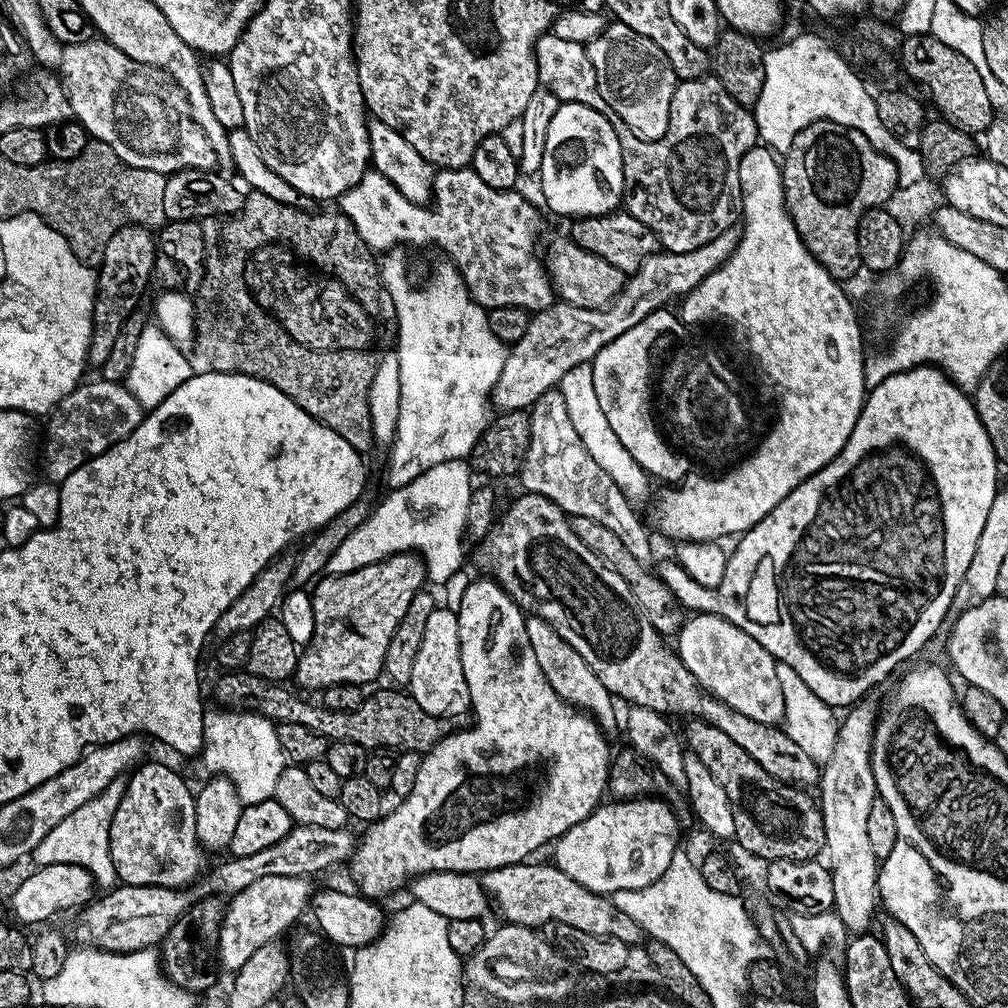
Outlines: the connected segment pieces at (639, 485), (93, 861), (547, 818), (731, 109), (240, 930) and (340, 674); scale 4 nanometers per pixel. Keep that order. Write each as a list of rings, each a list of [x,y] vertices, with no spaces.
[[[591,363],[574,366],[572,370],[567,371],[560,380],[558,391],[562,394],[562,398],[566,398],[566,410],[570,413],[570,422],[574,422],[574,430],[578,430],[578,438],[582,438],[582,446],[590,450],[590,458],[594,458],[594,462],[598,462],[598,466],[602,466],[602,470],[606,470],[606,474],[610,474],[610,478],[618,482],[618,490],[622,490],[627,500],[639,502],[646,499],[650,477],[641,470],[638,462],[634,462],[634,458],[630,458],[630,450],[626,450],[626,446],[618,442],[618,434],[614,434],[610,422],[606,422],[606,414],[602,414],[598,394],[594,394]]]
[[[123,779],[110,782],[98,798],[90,798],[83,806],[78,806],[74,814],[62,818],[46,838],[42,838],[40,845],[32,851],[31,859],[37,860],[37,865],[46,864],[73,864],[82,866],[92,875],[101,889],[108,890],[117,883],[118,877],[114,870],[114,862],[110,854],[110,822],[114,822],[114,810],[118,810],[118,802],[122,802],[125,781]]]
[[[491,578],[476,580],[464,592],[464,601],[456,612],[458,618],[458,638],[462,650],[462,674],[466,674],[466,686],[470,690],[472,699],[471,711],[476,712],[476,725],[473,728],[457,730],[438,742],[428,751],[420,761],[418,778],[414,782],[414,790],[399,801],[396,809],[389,811],[379,820],[367,825],[363,829],[364,837],[359,837],[353,851],[350,867],[352,867],[352,880],[355,891],[361,896],[381,898],[396,892],[400,887],[407,885],[410,878],[415,878],[427,872],[466,872],[469,874],[483,874],[501,868],[507,864],[518,864],[529,859],[531,852],[539,850],[543,844],[551,845],[560,839],[570,826],[578,826],[578,822],[586,819],[592,811],[605,799],[608,787],[608,766],[610,751],[604,736],[600,733],[601,725],[591,715],[573,707],[554,692],[553,686],[546,680],[538,661],[534,656],[534,649],[530,646],[527,637],[526,616],[519,604],[515,604],[504,589]]]
[[[551,34],[542,35],[536,43],[536,69],[540,84],[550,89],[561,102],[585,104],[608,117],[622,146],[623,207],[658,237],[661,249],[669,252],[696,251],[737,223],[742,212],[738,169],[745,154],[757,147],[756,118],[745,105],[734,102],[734,98],[726,94],[722,82],[715,74],[705,74],[693,80],[680,80],[670,102],[670,122],[666,134],[662,134],[662,138],[657,140],[643,140],[635,136],[630,126],[626,126],[626,122],[622,122],[622,118],[618,118],[618,114],[612,111],[606,98],[602,98],[585,45],[566,42]]]
[[[302,876],[294,878],[262,878],[227,901],[224,921],[218,938],[220,967],[235,970],[246,966],[248,959],[261,946],[281,939],[280,935],[309,907],[313,885]]]
[[[412,552],[398,553],[387,560],[364,565],[346,574],[321,575],[310,588],[314,606],[314,634],[310,642],[303,645],[302,651],[297,655],[295,683],[300,683],[301,689],[317,688],[317,690],[323,690],[335,684],[368,686],[376,675],[379,677],[383,673],[390,638],[394,638],[394,630],[398,630],[398,622],[402,622],[402,614],[406,614],[414,594],[422,591],[425,584],[424,563],[419,555]]]

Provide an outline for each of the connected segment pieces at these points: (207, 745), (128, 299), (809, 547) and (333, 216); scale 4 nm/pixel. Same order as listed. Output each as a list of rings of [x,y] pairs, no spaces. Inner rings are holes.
[[[231,710],[205,711],[202,761],[208,774],[219,774],[234,782],[238,798],[245,804],[257,804],[274,797],[278,774],[286,767],[284,751],[278,746],[276,724],[253,712]]]
[[[136,225],[122,227],[106,244],[103,260],[96,272],[96,294],[92,311],[92,330],[87,363],[91,369],[98,370],[106,362],[115,339],[122,329],[126,312],[135,309],[141,303],[140,298],[143,296],[148,282],[151,283],[155,262],[155,237],[149,229]]]
[[[921,366],[918,368],[911,368],[905,372],[894,374],[890,378],[886,378],[878,386],[874,386],[868,393],[864,402],[864,408],[860,412],[858,422],[854,426],[854,430],[850,434],[850,438],[846,442],[846,446],[835,456],[830,463],[822,466],[822,470],[818,470],[810,478],[806,478],[794,490],[790,490],[790,494],[786,494],[786,498],[782,498],[782,502],[778,502],[778,506],[774,506],[774,510],[770,510],[770,514],[766,514],[766,518],[762,518],[762,522],[758,522],[749,530],[743,533],[735,541],[736,549],[724,561],[724,573],[722,574],[722,582],[716,588],[707,588],[698,582],[694,582],[694,578],[685,568],[683,568],[675,559],[664,560],[660,565],[654,568],[657,576],[660,577],[661,582],[666,586],[671,599],[678,602],[684,608],[689,608],[687,611],[692,614],[699,614],[701,612],[708,612],[712,616],[721,616],[730,622],[734,622],[734,626],[738,626],[738,630],[746,630],[746,634],[750,634],[750,638],[754,638],[754,642],[758,642],[761,646],[773,656],[777,662],[791,666],[798,674],[798,678],[802,678],[802,682],[806,682],[806,686],[810,686],[810,690],[814,690],[814,694],[818,694],[818,698],[822,698],[822,702],[826,702],[833,708],[833,710],[844,710],[849,706],[855,705],[857,702],[863,701],[864,696],[871,688],[876,688],[892,671],[895,670],[899,664],[907,665],[915,652],[920,652],[932,640],[932,635],[940,628],[940,623],[944,620],[944,615],[948,612],[948,607],[953,607],[956,591],[962,582],[962,578],[966,574],[966,566],[970,566],[970,558],[974,558],[974,546],[978,546],[978,537],[982,534],[982,525],[986,523],[986,514],[990,510],[990,502],[994,502],[998,491],[996,485],[996,468],[998,469],[998,461],[996,458],[996,451],[990,442],[990,438],[986,434],[986,430],[982,426],[982,422],[976,413],[976,405],[973,397],[969,393],[963,392],[952,379],[944,372],[940,371],[935,366]]]
[[[249,191],[244,198],[244,209],[236,215],[226,216],[206,216],[203,217],[204,241],[206,242],[206,256],[204,257],[204,277],[199,292],[194,296],[194,307],[196,310],[196,338],[194,341],[195,351],[200,351],[204,355],[204,360],[209,369],[214,372],[229,372],[230,374],[242,374],[243,376],[253,376],[286,394],[306,414],[323,416],[324,425],[330,429],[339,428],[340,434],[347,437],[346,442],[354,446],[354,450],[361,454],[367,454],[374,448],[372,438],[372,427],[370,426],[370,382],[374,382],[374,370],[380,367],[390,345],[396,338],[396,314],[395,306],[391,301],[390,294],[387,293],[386,286],[380,277],[380,267],[373,249],[368,244],[362,242],[358,230],[348,221],[348,217],[339,211],[333,212],[310,212],[307,207],[297,207],[286,205],[275,201],[267,194],[258,191]],[[336,254],[336,264],[350,264],[352,262],[352,288],[340,280],[340,276],[332,274],[330,270],[324,270],[322,266],[314,266],[312,258],[318,260],[320,264],[332,266]]]

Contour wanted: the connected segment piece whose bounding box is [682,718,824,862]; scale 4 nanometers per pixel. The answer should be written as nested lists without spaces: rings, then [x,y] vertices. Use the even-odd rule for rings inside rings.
[[[695,718],[689,719],[687,724],[688,729],[682,732],[687,751],[712,771],[726,790],[734,814],[735,843],[740,843],[750,855],[763,862],[810,860],[821,855],[824,848],[822,814],[817,801],[813,797],[811,800],[803,787],[783,784],[778,778],[766,774],[766,770],[762,770],[738,742],[722,734],[718,726]]]

